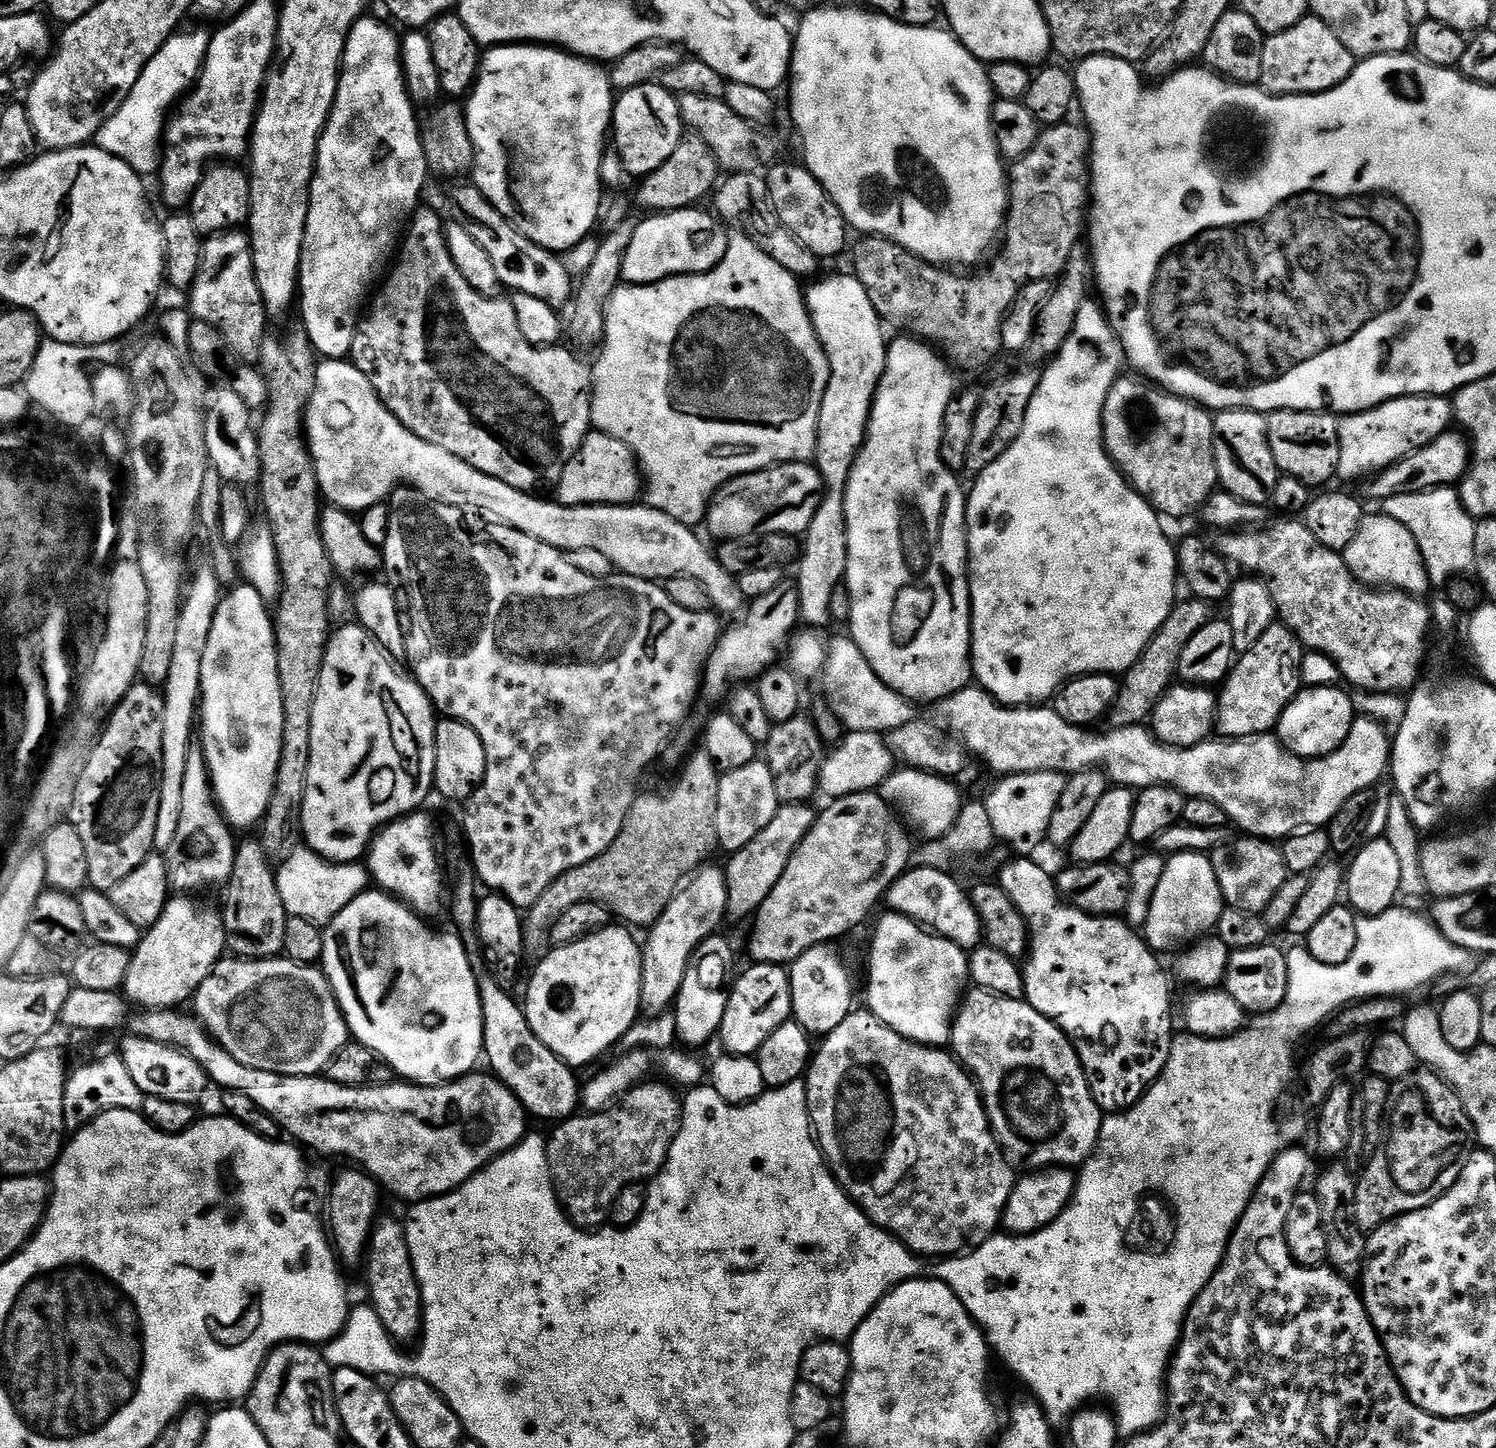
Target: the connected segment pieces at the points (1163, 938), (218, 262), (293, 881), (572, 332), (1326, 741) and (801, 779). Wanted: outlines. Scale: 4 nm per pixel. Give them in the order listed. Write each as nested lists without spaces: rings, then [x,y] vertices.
[[[1177,852],[1165,863],[1162,882],[1158,882],[1158,890],[1154,890],[1150,914],[1144,923],[1142,935],[1153,952],[1175,953],[1207,937],[1220,921],[1225,907],[1218,878],[1214,878],[1211,859],[1199,852]]]
[[[233,230],[205,239],[203,246],[200,269],[190,293],[191,315],[202,322],[210,322],[210,326],[214,326],[214,330],[226,338],[238,358],[247,364],[256,364],[260,359],[262,342],[267,333],[264,331],[268,328],[270,317],[258,290],[251,239],[247,233]]]
[[[302,846],[298,850],[294,850],[294,854],[275,869],[278,894],[282,894],[282,906],[286,906],[289,916],[306,918],[306,922],[326,926],[334,917],[342,914],[342,910],[346,910],[346,906],[350,906],[354,895],[352,871],[354,871],[353,865],[333,864],[330,860],[324,860],[313,848]]]
[[[631,214],[614,232],[605,235],[600,241],[598,253],[592,266],[581,277],[572,299],[572,318],[568,320],[568,334],[582,348],[599,345],[603,341],[605,316],[604,311],[608,307],[608,299],[613,291],[621,285],[622,262],[625,261],[626,250],[629,249],[630,241],[634,238],[634,230],[639,224],[639,217]]]
[[[1340,686],[1305,687],[1288,703],[1284,713],[1280,715],[1280,723],[1274,729],[1275,735],[1287,751],[1296,756],[1315,758],[1328,756],[1344,745],[1358,713],[1352,705],[1352,696],[1344,693],[1342,689]]]
[[[801,714],[790,718],[790,722],[782,722],[773,727],[767,744],[763,745],[763,759],[770,766],[770,774],[774,774],[774,790],[778,790],[781,804],[802,804],[811,801],[812,795],[817,795],[820,786],[820,771],[826,755],[826,741],[821,738],[819,730],[807,715]]]

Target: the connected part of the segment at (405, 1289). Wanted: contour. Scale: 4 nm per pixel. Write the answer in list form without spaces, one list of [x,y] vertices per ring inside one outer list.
[[[388,1216],[377,1219],[372,1226],[372,1235],[368,1238],[366,1249],[366,1265],[368,1264],[368,1292],[372,1295],[370,1307],[376,1311],[382,1326],[388,1331],[389,1336],[396,1341],[397,1345],[408,1346],[417,1339],[422,1332],[422,1321],[424,1319],[424,1303],[420,1297],[420,1284],[416,1281],[416,1271],[410,1258],[410,1246],[408,1239],[404,1237],[404,1224],[396,1221],[394,1217]]]

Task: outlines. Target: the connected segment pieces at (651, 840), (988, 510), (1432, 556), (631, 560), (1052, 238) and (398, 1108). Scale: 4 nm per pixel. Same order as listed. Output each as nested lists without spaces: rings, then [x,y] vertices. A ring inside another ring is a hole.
[[[698,750],[684,764],[680,777],[669,788],[661,792],[641,791],[632,804],[630,814],[618,834],[618,838],[598,858],[562,874],[532,908],[527,909],[524,921],[524,950],[529,957],[539,957],[550,948],[550,933],[554,922],[578,902],[596,900],[611,911],[613,917],[620,916],[625,925],[633,929],[647,930],[658,922],[658,918],[670,906],[670,902],[680,891],[682,885],[699,869],[707,865],[708,860],[718,852],[718,790],[721,773],[716,763],[705,750]]]
[[[1089,298],[1078,310],[1078,322],[1074,322],[1074,330],[1064,343],[1064,349],[1047,365],[1043,371],[1040,385],[1030,398],[1030,406],[1026,410],[1026,422],[1022,434],[986,470],[975,477],[976,485],[972,492],[967,493],[968,505],[968,589],[972,599],[972,674],[975,683],[985,688],[999,704],[1009,706],[1040,706],[1051,701],[1062,685],[1074,676],[1088,676],[1092,672],[1123,674],[1146,650],[1150,638],[1166,622],[1173,604],[1175,582],[1178,579],[1178,561],[1176,548],[1168,541],[1164,533],[1161,517],[1155,508],[1144,501],[1135,488],[1121,474],[1115,462],[1108,457],[1104,445],[1104,407],[1110,390],[1115,386],[1125,363],[1124,347],[1108,320],[1104,311],[1095,299]]]
[[[1449,486],[1410,495],[1396,495],[1383,501],[1382,510],[1414,535],[1433,585],[1442,584],[1452,576],[1469,575],[1475,569],[1474,534],[1477,521],[1465,510],[1457,489]]]
[[[321,359],[317,363],[314,394],[310,398],[308,409],[304,412],[304,431],[308,452],[312,456],[312,468],[320,483],[320,495],[329,505],[360,514],[370,506],[385,503],[401,486],[416,488],[422,494],[443,504],[454,506],[465,514],[473,512],[474,515],[496,524],[495,526],[513,528],[522,534],[530,534],[530,538],[538,538],[565,554],[574,550],[599,550],[604,557],[610,558],[613,569],[625,576],[653,582],[667,582],[672,576],[694,578],[702,582],[702,586],[706,586],[706,594],[710,594],[712,608],[717,613],[736,611],[739,613],[745,607],[746,601],[740,592],[737,577],[731,576],[721,566],[717,553],[713,549],[711,552],[692,533],[695,531],[689,525],[674,522],[670,514],[662,514],[662,510],[649,508],[644,502],[591,504],[568,508],[551,499],[539,500],[539,495],[514,490],[514,486],[506,486],[506,482],[498,482],[498,478],[490,478],[490,474],[474,470],[474,466],[462,462],[462,458],[454,458],[450,450],[442,450],[442,446],[434,446],[418,438],[410,430],[406,430],[406,426],[402,426],[402,422],[398,422],[392,411],[380,401],[374,386],[370,386],[370,378],[366,378],[366,374],[362,374],[362,370],[358,370],[355,364],[347,359]]]
[[[1065,122],[1062,124],[1054,124],[1045,127],[1040,133],[1038,142],[1034,142],[1034,150],[1030,150],[1030,154],[1026,154],[1022,158],[1018,158],[1007,173],[1008,182],[1008,214],[1004,222],[1004,230],[1002,233],[1002,245],[1004,249],[1000,252],[1000,257],[993,262],[992,268],[985,270],[981,276],[959,276],[959,271],[949,270],[944,266],[937,266],[926,262],[922,258],[918,258],[910,250],[906,250],[902,246],[898,246],[893,240],[884,240],[880,236],[868,236],[856,248],[856,269],[854,275],[856,279],[862,282],[862,286],[866,290],[866,294],[870,294],[870,302],[874,306],[874,310],[880,315],[881,321],[885,325],[893,324],[896,328],[901,328],[901,333],[907,334],[909,337],[924,341],[925,344],[931,344],[945,361],[953,369],[961,368],[964,372],[976,372],[979,368],[984,368],[996,355],[1001,355],[1002,345],[1000,343],[1000,328],[1004,324],[1004,317],[1012,308],[1012,303],[1018,298],[1018,294],[1028,285],[1031,280],[1052,280],[1059,277],[1063,273],[1066,262],[1070,258],[1070,254],[1075,250],[1077,244],[1081,243],[1082,233],[1086,228],[1086,209],[1090,204],[1090,157],[1092,155],[1092,137],[1089,136],[1087,127],[1081,126],[1079,123]]]
[[[140,1010],[137,1013],[128,1024],[127,1031],[131,1035],[180,1048],[190,1054],[202,1066],[202,1070],[206,1070],[213,1085],[221,1084],[221,1089],[246,1094],[246,1098],[270,1114],[270,1118],[274,1118],[274,1122],[278,1122],[287,1135],[289,1132],[293,1141],[301,1145],[304,1143],[305,1149],[313,1148],[328,1156],[345,1156],[353,1160],[356,1163],[353,1165],[367,1172],[381,1189],[389,1188],[394,1195],[401,1196],[407,1202],[431,1200],[434,1196],[453,1192],[490,1161],[516,1147],[526,1135],[526,1129],[520,1125],[522,1109],[518,1098],[491,1074],[469,1074],[459,1080],[431,1086],[393,1082],[383,1084],[381,1088],[347,1088],[320,1076],[279,1076],[266,1070],[242,1066],[242,1062],[230,1058],[224,1047],[208,1035],[195,1015],[188,1013],[187,1016],[184,1010]]]

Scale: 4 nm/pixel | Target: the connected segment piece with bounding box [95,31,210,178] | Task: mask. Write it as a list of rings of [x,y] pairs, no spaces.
[[[183,32],[173,34],[164,43],[162,50],[158,50],[158,54],[154,54],[150,62],[146,62],[142,74],[138,74],[138,82],[134,82],[134,90],[126,94],[126,102],[118,106],[118,110],[102,126],[102,130],[98,130],[95,138],[99,148],[114,154],[114,158],[122,158],[126,166],[130,166],[144,178],[159,169],[162,141],[170,113],[195,88],[204,68],[209,33]]]

